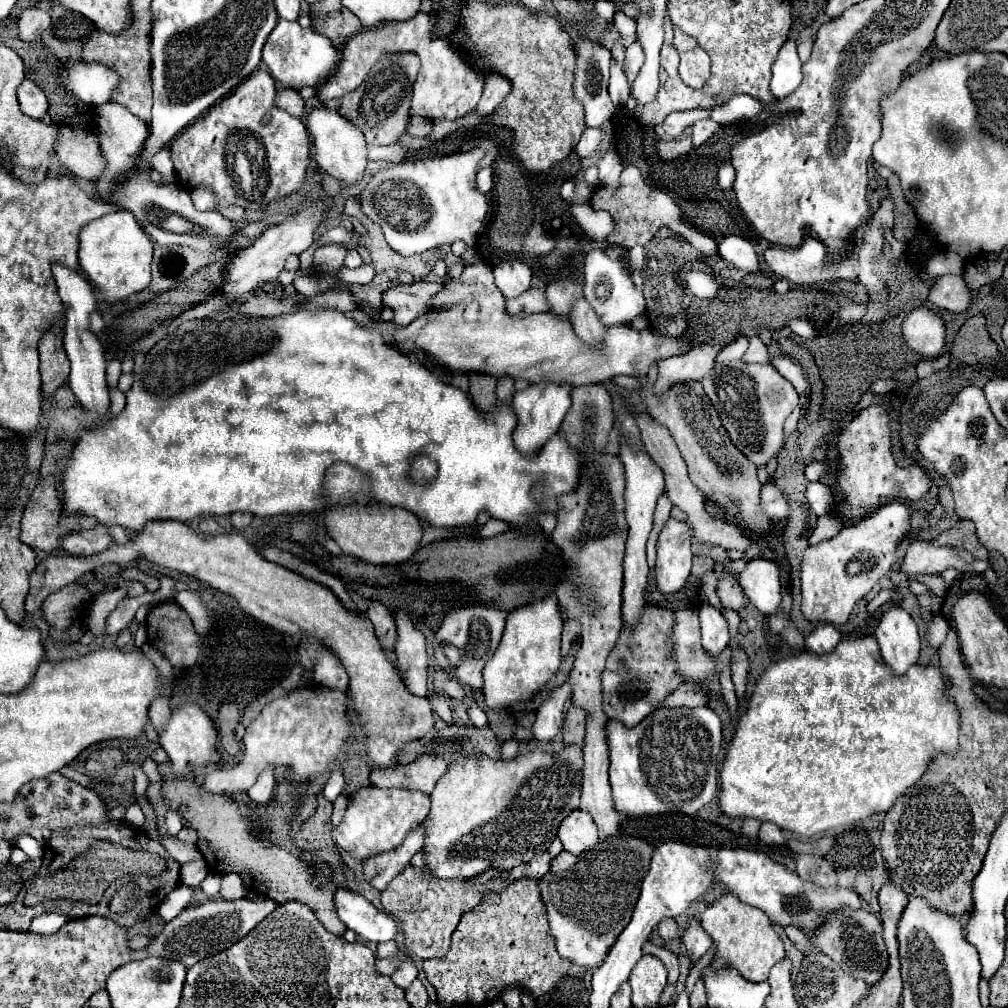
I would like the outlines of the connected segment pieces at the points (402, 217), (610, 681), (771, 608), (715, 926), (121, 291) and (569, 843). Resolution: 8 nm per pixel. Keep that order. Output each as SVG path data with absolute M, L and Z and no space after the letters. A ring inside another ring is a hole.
M482 150L456 152L440 158L424 158L424 160L412 160L412 162L406 160L400 164L392 164L384 170L378 170L360 192L362 212L374 224L382 226L386 242L392 246L392 250L396 250L402 256L426 252L442 244L452 244L454 240L464 240L468 246L474 246L476 234L480 232L488 210L486 196L476 190L476 172L482 156L484 156Z
M644 606L634 628L622 628L620 638L606 660L602 672L602 710L608 718L620 720L624 726L636 726L652 710L660 708L670 692L682 684L678 662L674 658L672 628L676 616L668 608ZM622 694L622 696L620 696Z
M754 558L738 576L748 600L762 616L776 616L782 612L782 586L778 566L774 562Z
M724 892L720 898L716 898L702 912L700 920L710 938L718 944L714 964L732 966L740 970L740 974L744 974L744 978L748 978L750 982L764 982L768 978L770 968L784 958L784 942L774 924L768 920L768 916L740 902L734 892Z
M118 210L102 218L92 220L80 232L78 262L84 276L96 288L96 296L102 302L124 300L142 292L150 284L152 266L152 242L138 226L136 218L128 210Z
M574 810L572 814L568 814L558 828L558 840L562 842L564 850L576 856L594 848L598 832L592 816L584 810Z

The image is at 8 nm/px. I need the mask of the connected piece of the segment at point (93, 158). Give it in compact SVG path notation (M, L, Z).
M58 124L58 140L54 152L76 178L96 180L104 168L104 160L96 146L96 136L86 128L74 124Z

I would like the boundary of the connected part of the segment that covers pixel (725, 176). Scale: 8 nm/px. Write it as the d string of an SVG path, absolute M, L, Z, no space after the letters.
M724 162L724 164L720 166L720 170L718 170L718 184L720 184L724 190L732 188L732 184L734 184L734 168L732 168L730 162Z

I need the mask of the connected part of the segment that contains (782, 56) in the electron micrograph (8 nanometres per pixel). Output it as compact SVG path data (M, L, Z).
M788 40L780 52L778 52L778 58L772 66L772 82L770 82L770 90L772 90L772 96L776 100L788 96L790 92L794 92L800 82L802 82L802 72L800 72L800 58L798 58L798 52L796 52L796 42Z

